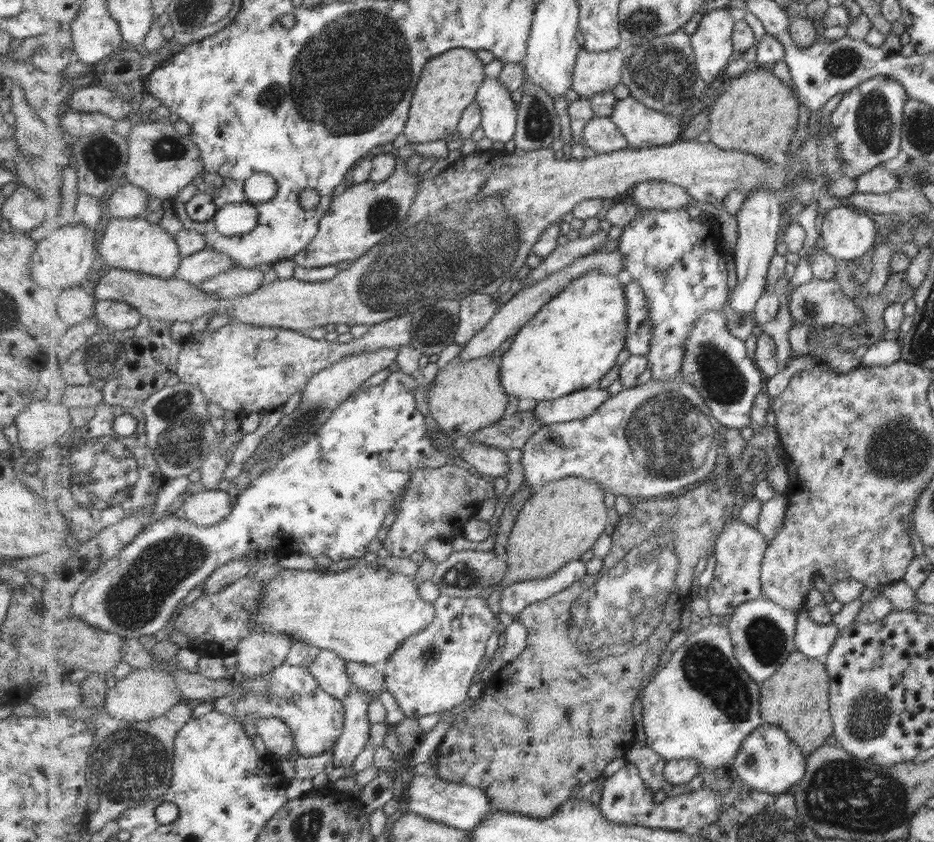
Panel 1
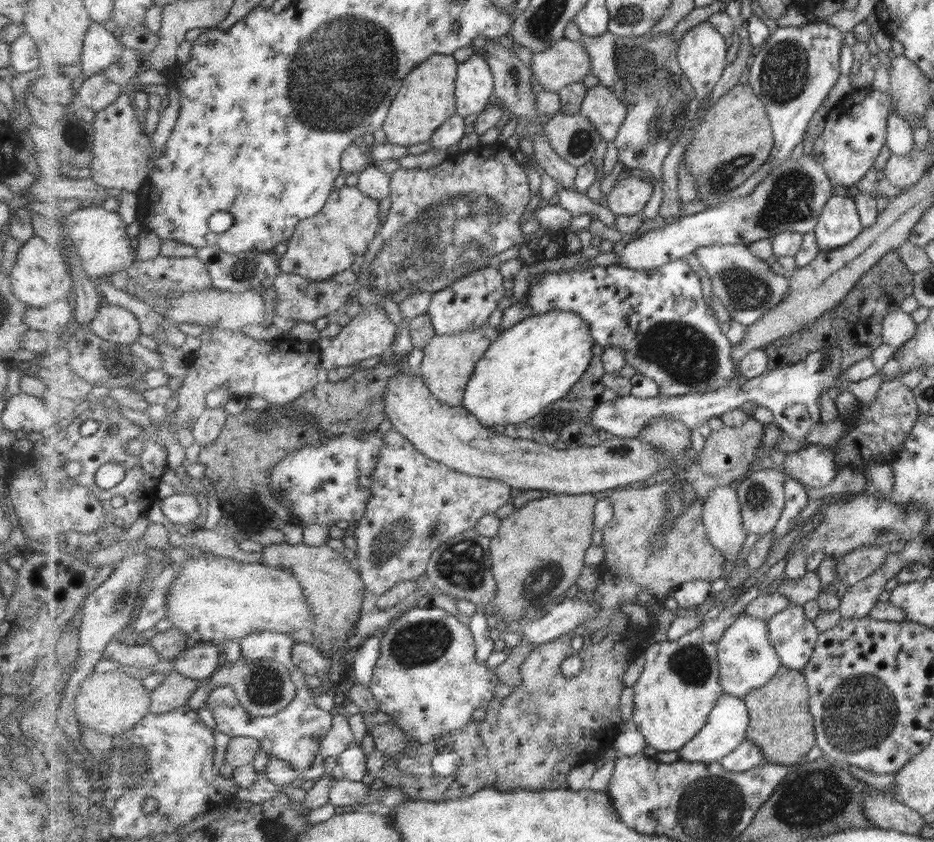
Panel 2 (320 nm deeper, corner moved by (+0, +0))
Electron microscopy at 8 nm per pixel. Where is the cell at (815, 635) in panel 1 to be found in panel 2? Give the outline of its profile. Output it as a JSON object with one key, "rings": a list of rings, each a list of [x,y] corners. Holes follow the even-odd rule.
{"rings":[[[789,605],[768,619],[771,644],[781,657],[783,666],[802,670],[815,652],[821,632],[804,611],[804,606]]]}

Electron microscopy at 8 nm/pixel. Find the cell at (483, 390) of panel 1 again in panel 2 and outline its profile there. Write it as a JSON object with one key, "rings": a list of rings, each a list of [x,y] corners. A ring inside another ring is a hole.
{"rings":[[[492,322],[482,327],[470,328],[456,335],[435,335],[424,348],[423,359],[417,369],[433,396],[445,401],[445,404],[463,406],[465,391],[473,378],[477,364],[486,355],[493,342],[499,338],[500,333],[499,326]]]}

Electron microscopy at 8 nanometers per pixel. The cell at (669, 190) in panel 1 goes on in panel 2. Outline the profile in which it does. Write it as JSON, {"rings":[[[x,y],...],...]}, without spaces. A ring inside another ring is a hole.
{"rings":[[[620,176],[607,196],[610,210],[616,215],[639,215],[653,194],[653,186],[643,178]]]}

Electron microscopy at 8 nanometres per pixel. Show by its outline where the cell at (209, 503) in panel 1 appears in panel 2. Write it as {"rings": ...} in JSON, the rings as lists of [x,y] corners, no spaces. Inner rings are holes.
{"rings":[[[173,493],[161,500],[164,516],[175,526],[186,525],[194,528],[194,521],[201,514],[201,506],[195,494]]]}

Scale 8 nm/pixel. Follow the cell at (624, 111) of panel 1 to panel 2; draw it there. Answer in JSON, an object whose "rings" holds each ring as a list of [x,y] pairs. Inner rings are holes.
{"rings":[[[597,85],[589,88],[582,104],[582,114],[597,127],[605,141],[614,142],[625,122],[628,105],[613,89]]]}

